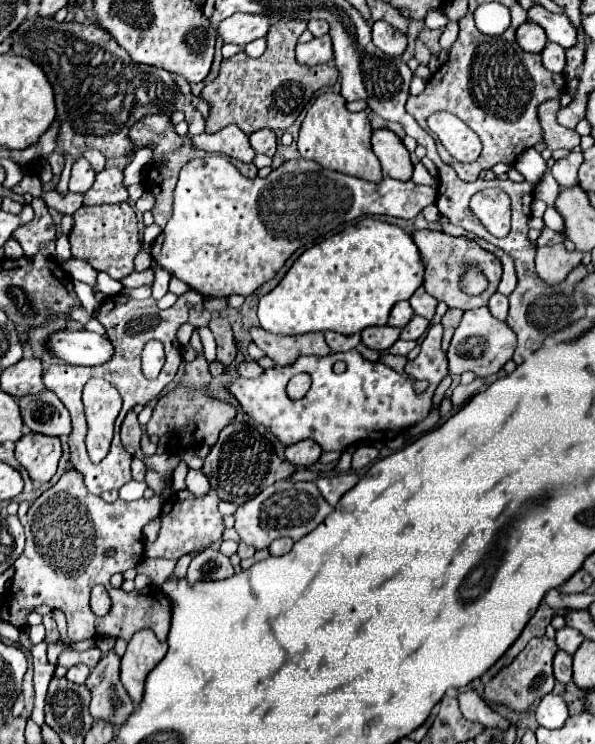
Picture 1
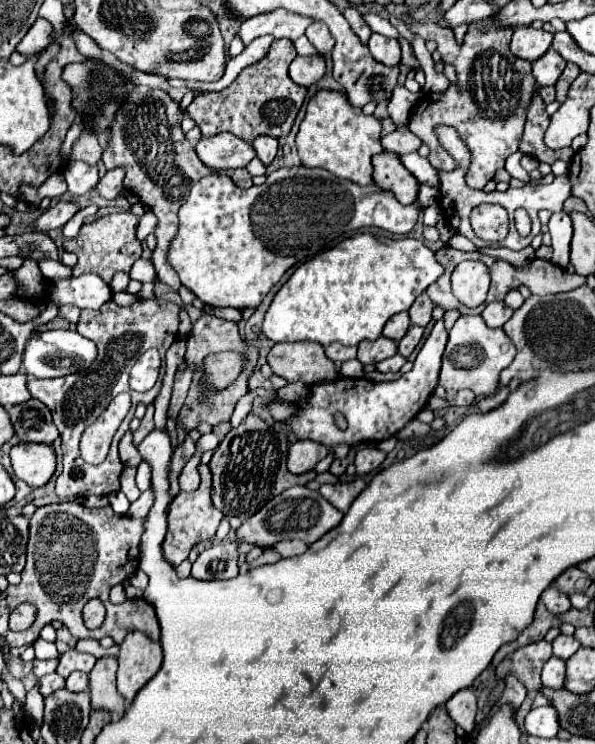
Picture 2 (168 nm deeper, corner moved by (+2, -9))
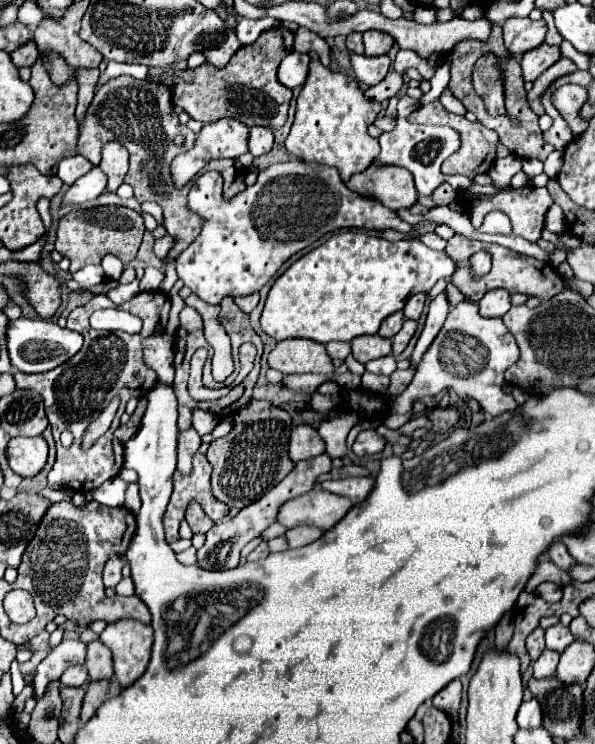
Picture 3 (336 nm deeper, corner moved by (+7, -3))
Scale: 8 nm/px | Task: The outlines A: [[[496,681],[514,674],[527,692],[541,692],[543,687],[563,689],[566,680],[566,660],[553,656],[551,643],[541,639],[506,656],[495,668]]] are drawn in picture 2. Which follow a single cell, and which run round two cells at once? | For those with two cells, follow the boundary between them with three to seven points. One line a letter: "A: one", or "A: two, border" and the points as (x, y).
A: two, border (552, 656), (542, 665), (540, 679), (543, 686)

